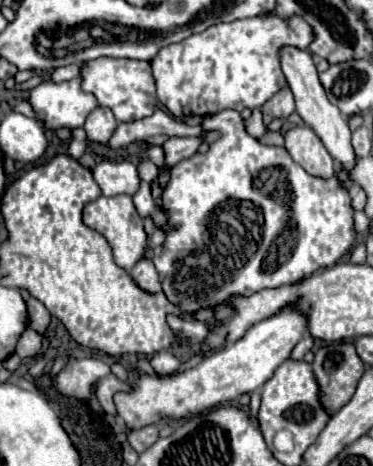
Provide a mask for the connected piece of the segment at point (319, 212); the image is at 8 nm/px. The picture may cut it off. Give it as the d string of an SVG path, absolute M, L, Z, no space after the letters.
M224 110L218 112L214 116L204 118L204 128L216 128L220 132L220 138L216 142L210 144L206 154L196 154L188 160L182 160L180 164L176 164L170 170L170 182L166 186L166 190L162 192L162 204L164 208L170 212L170 224L174 226L174 232L166 234L166 242L158 248L154 248L154 264L156 270L160 272L160 280L162 280L162 288L164 294L168 296L168 300L172 300L174 304L180 304L180 308L184 308L184 312L194 312L200 308L214 308L216 310L216 318L218 320L228 320L228 316L232 316L232 308L226 304L228 296L240 294L240 296L250 296L262 288L274 288L280 284L288 284L288 282L296 282L300 278L306 278L310 274L314 274L318 268L326 266L334 266L338 260L342 260L354 246L356 240L356 230L354 230L354 208L352 208L352 196L350 192L340 184L340 178L334 174L332 178L318 178L318 176L310 176L300 164L296 164L286 148L276 148L276 146L264 146L260 144L256 138L252 138L246 130L244 130L244 120L240 118L240 112L234 110Z

